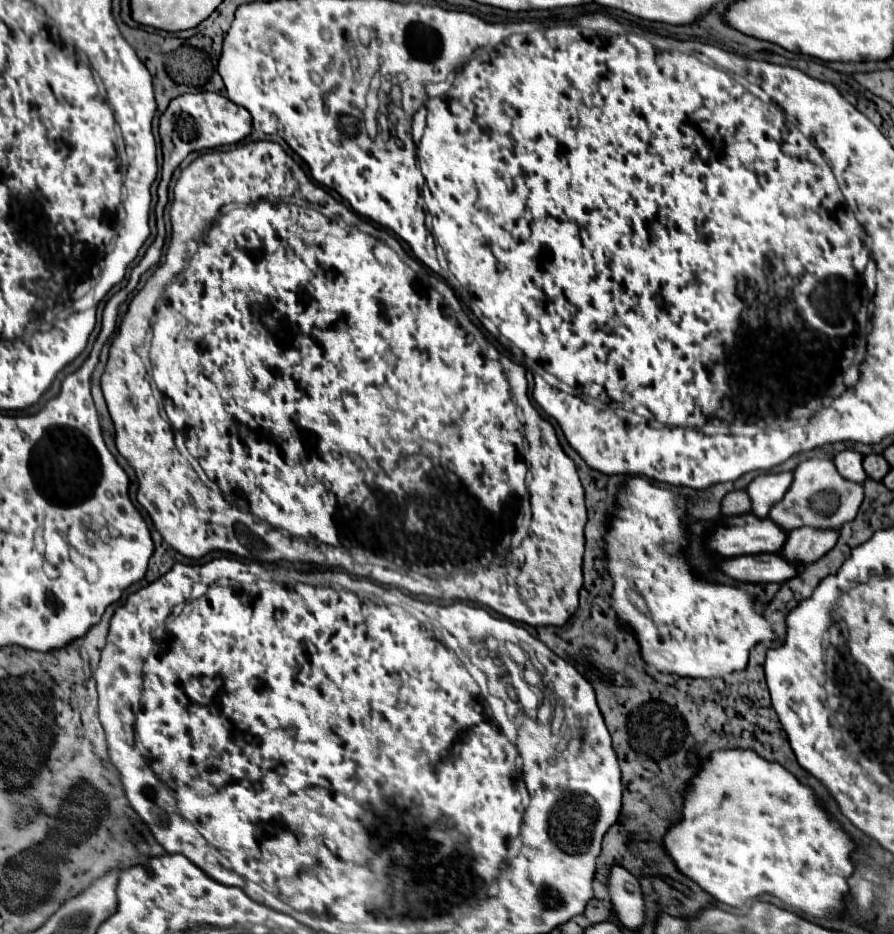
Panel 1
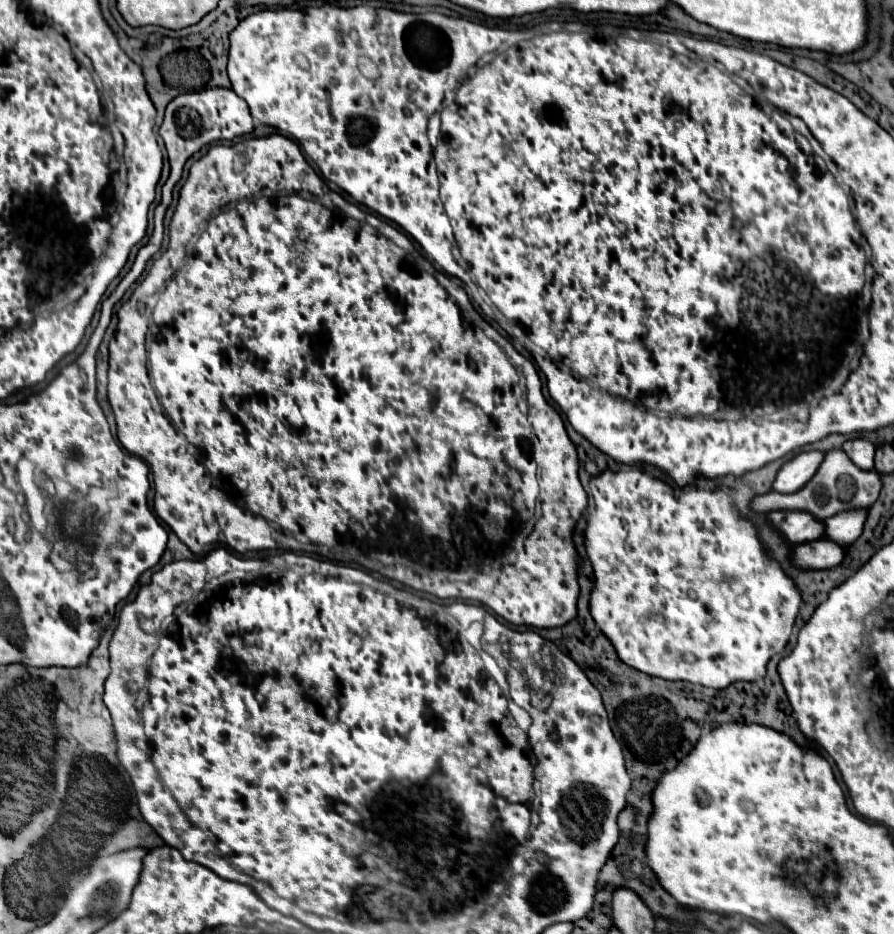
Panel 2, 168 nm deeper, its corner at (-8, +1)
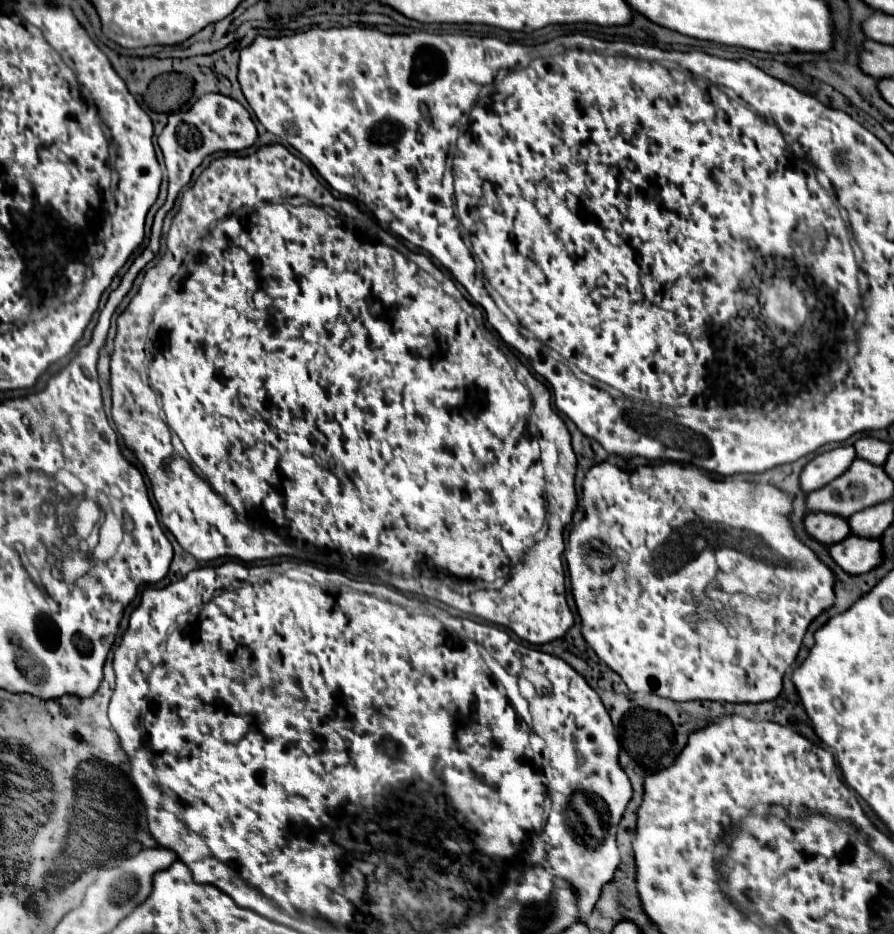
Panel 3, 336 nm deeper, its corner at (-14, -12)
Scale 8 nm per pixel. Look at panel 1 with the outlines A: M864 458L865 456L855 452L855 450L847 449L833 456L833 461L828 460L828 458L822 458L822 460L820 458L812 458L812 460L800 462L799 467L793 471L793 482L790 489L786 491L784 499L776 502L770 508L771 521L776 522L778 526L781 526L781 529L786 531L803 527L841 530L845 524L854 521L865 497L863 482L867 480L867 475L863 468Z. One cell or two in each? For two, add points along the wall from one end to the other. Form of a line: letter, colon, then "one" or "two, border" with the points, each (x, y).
A: two, border (833, 461), (835, 468), (840, 474), (847, 479), (862, 484)

